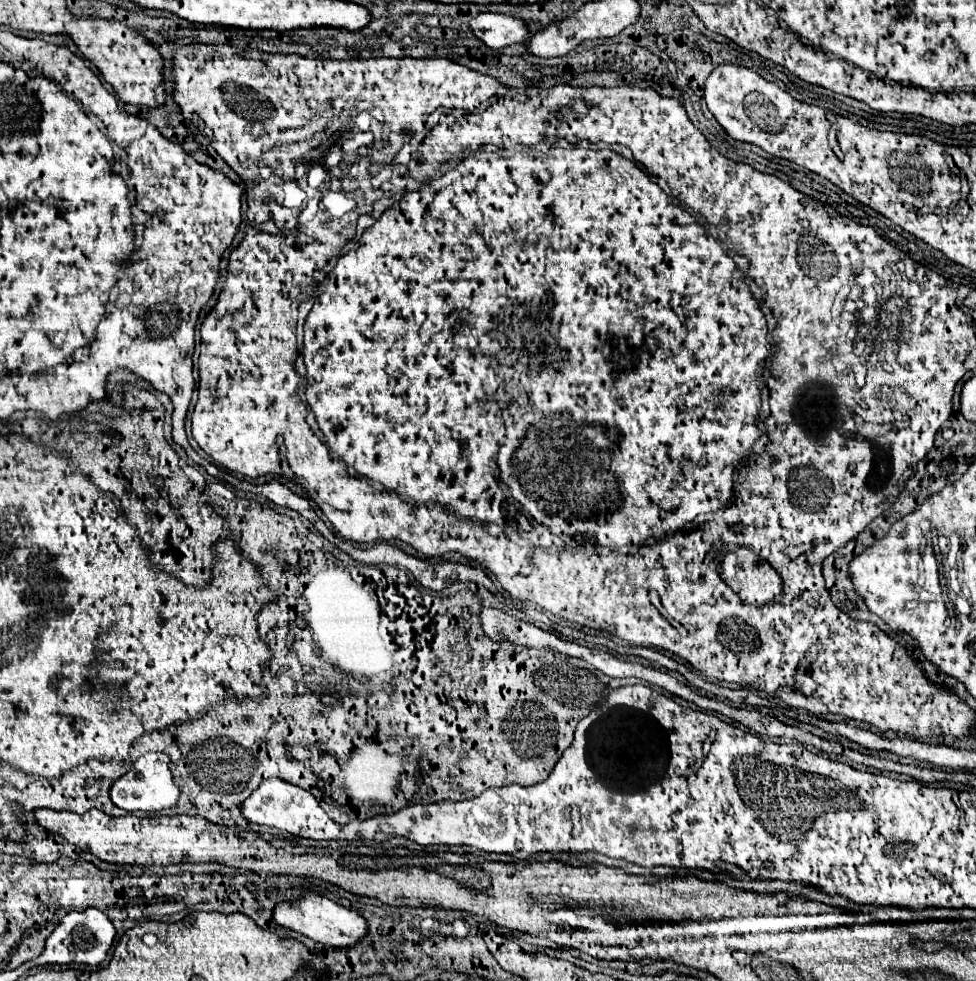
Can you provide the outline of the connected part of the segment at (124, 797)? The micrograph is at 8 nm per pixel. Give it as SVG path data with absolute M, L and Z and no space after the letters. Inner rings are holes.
M146 753L140 757L132 769L122 775L114 785L112 785L112 801L126 811L144 811L144 813L156 813L168 807L174 807L178 803L178 795L182 795L180 787L174 783L174 773L170 769L170 757L166 753Z

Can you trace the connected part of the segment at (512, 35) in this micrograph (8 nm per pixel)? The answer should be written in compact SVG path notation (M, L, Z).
M480 13L472 19L472 31L492 49L530 41L530 27L522 19L504 13Z

